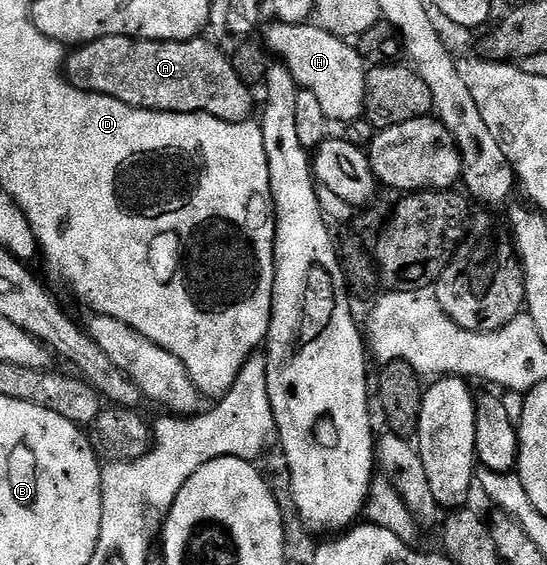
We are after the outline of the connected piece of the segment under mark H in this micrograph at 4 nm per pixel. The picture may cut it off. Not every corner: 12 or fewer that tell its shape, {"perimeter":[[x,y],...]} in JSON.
{"perimeter":[[273,22],[263,44],[326,121],[365,116],[367,65],[316,22]]}

